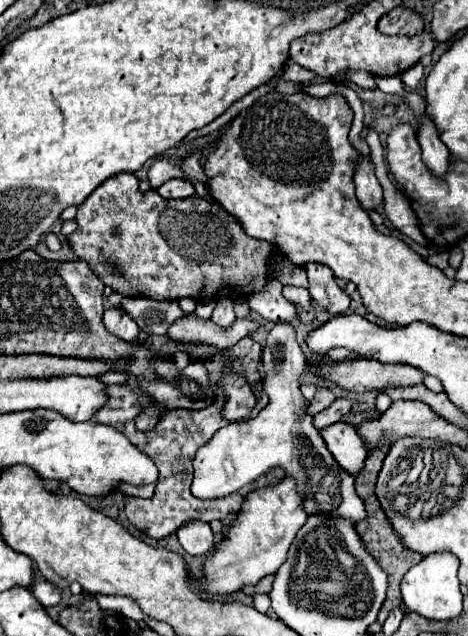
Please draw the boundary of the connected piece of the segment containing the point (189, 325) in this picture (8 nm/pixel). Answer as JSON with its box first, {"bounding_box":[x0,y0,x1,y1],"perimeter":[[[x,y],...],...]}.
{"bounding_box":[166,316,256,348],"perimeter":[[[186,316],[176,320],[170,328],[166,338],[172,338],[172,342],[184,342],[184,344],[208,344],[214,348],[232,348],[240,338],[248,336],[252,330],[256,330],[256,324],[246,320],[236,320],[228,328],[220,328],[212,320],[202,320],[196,316]]]}

